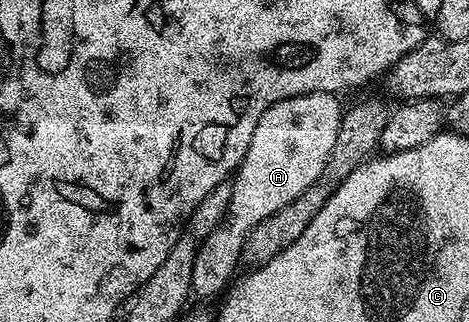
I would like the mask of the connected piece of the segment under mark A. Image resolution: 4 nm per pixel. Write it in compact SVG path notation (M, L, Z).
M311 91L269 104L259 118L244 159L232 179L231 201L223 223L201 242L191 270L193 294L204 299L223 294L240 265L243 245L260 222L293 203L319 179L338 135L343 114L333 92Z

